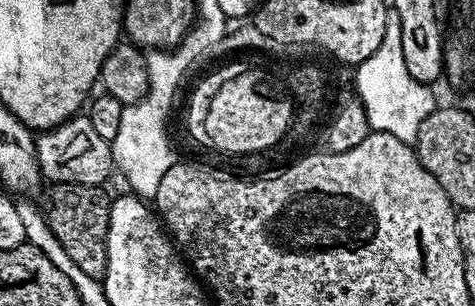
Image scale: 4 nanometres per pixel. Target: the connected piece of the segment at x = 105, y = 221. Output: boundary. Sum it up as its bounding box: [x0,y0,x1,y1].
[46,184,112,279]

